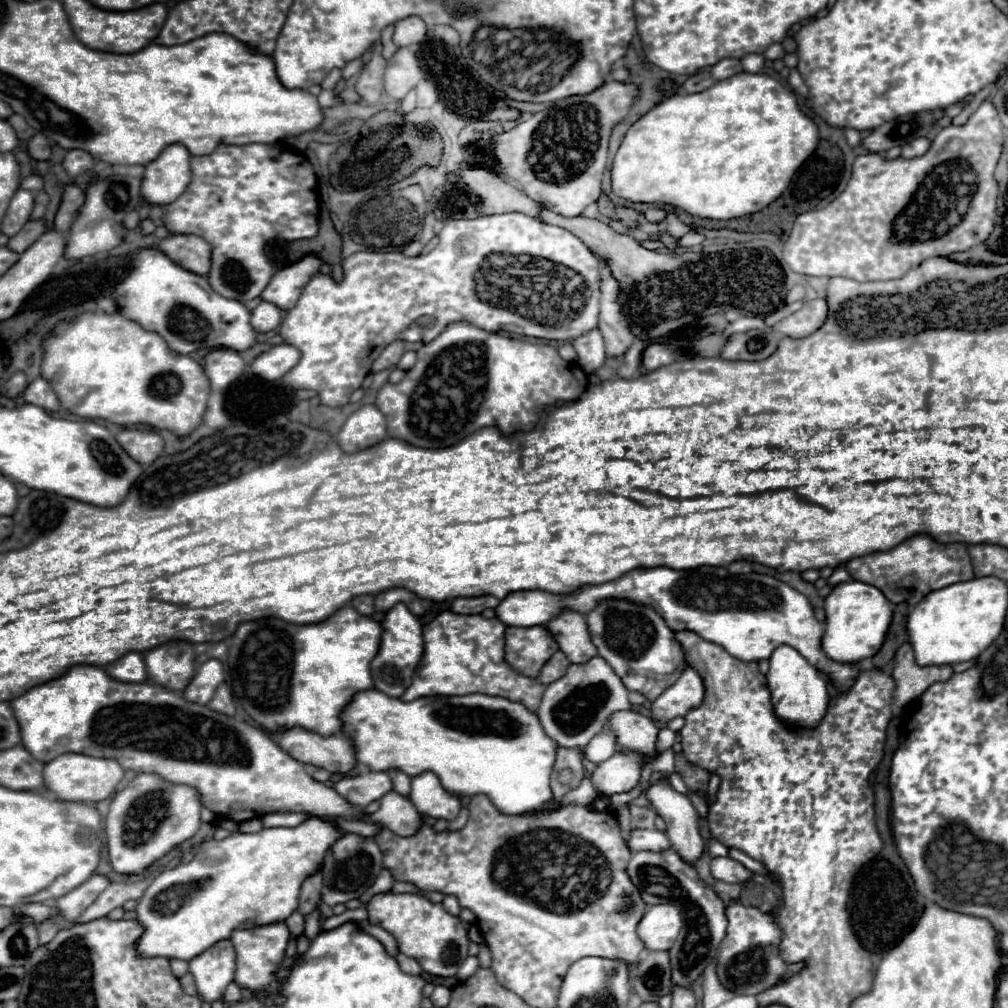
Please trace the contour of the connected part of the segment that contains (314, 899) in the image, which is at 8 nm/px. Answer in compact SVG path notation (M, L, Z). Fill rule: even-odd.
M321 871L309 875L309 877L303 881L297 911L299 911L301 915L307 915L307 913L311 913L319 903L321 903Z

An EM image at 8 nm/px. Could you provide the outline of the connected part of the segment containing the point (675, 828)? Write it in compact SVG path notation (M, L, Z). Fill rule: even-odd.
M665 779L649 785L645 789L645 797L651 801L655 811L667 823L667 837L671 847L689 863L703 853L703 839L697 829L697 811L687 799L687 795L677 793Z

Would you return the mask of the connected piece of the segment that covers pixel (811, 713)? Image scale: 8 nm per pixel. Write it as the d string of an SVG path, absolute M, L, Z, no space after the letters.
M779 645L769 657L767 687L775 705L775 713L791 727L815 727L829 705L829 693L819 671L793 647Z

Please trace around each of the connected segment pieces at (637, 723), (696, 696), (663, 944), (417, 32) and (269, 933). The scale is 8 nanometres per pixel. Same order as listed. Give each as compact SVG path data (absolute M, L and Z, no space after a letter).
M621 711L609 719L607 729L617 735L617 745L621 747L621 751L637 753L641 757L657 755L655 743L659 727L653 719L635 711Z
M687 667L679 679L665 689L651 705L651 717L667 723L675 717L685 717L693 707L703 701L703 681L693 667Z
M653 905L641 919L637 933L651 951L667 951L681 931L681 913L675 905Z
M407 17L399 23L395 23L393 43L397 47L423 43L425 37L427 37L427 25L425 25L425 21L421 21L421 17Z
M269 923L269 925L251 927L251 929L235 929L231 935L231 941L233 941L235 953L237 953L235 983L253 993L265 991L271 985L271 981L275 979L275 973L285 959L285 949L287 949L287 941L289 941L287 925L285 923Z

